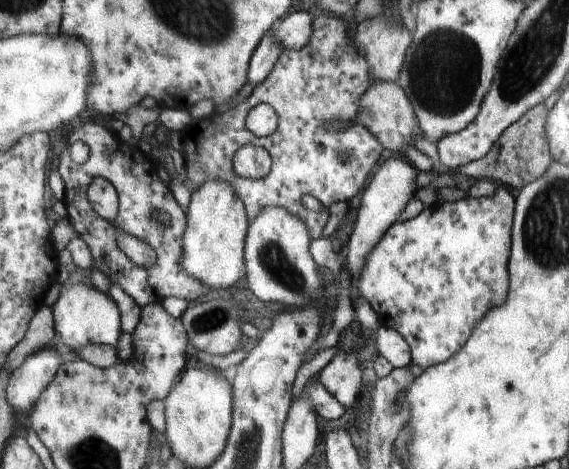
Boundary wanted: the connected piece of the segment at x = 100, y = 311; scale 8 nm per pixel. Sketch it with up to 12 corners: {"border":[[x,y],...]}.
{"border":[[88,283],[65,284],[53,307],[69,347],[118,348],[118,303]]}

